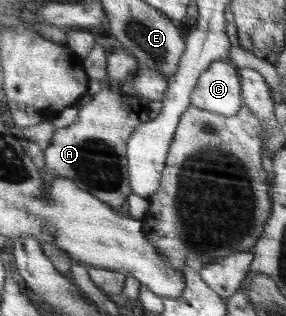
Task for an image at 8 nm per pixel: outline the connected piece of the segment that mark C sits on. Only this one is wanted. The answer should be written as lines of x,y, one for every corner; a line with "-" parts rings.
215,60
198,77
190,101
202,110
231,117
243,105
240,95
238,68
227,60

